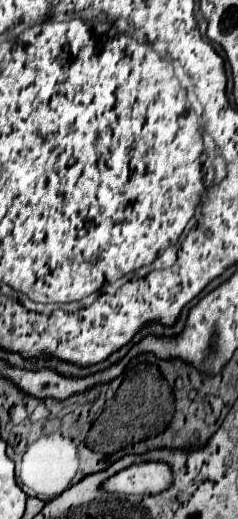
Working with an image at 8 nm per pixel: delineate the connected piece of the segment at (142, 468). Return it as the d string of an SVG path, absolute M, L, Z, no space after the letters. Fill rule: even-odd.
M138 462L116 472L100 484L100 490L114 494L154 496L168 490L174 482L174 470L168 462Z

